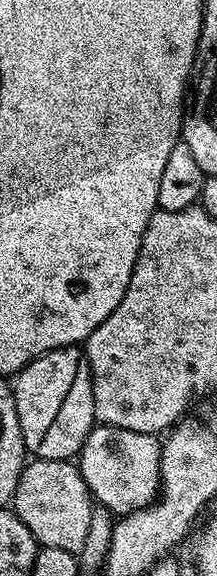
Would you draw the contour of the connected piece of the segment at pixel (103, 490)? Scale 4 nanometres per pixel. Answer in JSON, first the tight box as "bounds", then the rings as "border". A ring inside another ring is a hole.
{"bounds":[76,423,162,515],"border":[[[98,423],[84,439],[81,451],[76,454],[76,464],[84,483],[90,489],[91,498],[111,515],[125,515],[146,509],[153,501],[158,500],[158,495],[162,492],[161,458],[162,441],[155,434],[128,431],[124,427]]]}

